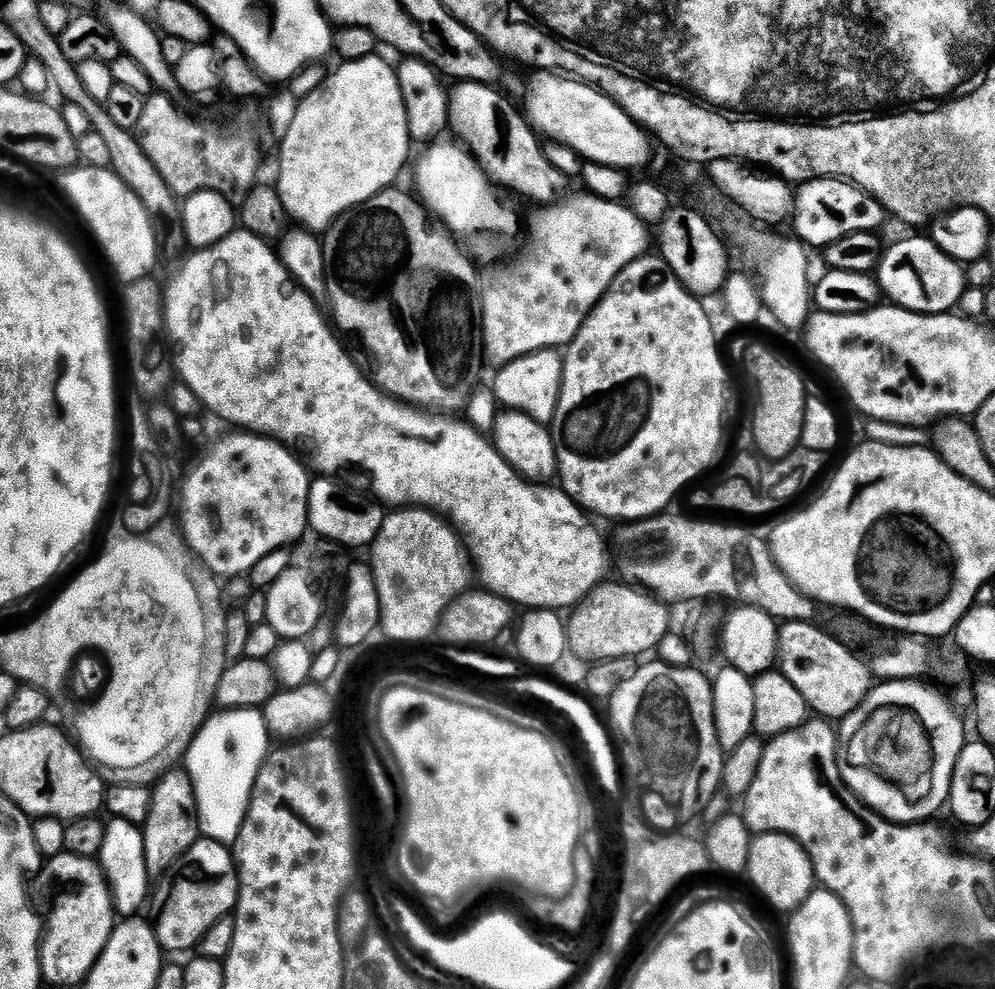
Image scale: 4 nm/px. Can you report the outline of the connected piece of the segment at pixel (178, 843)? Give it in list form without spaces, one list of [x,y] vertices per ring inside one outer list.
[[[178,769],[167,771],[162,776],[164,778],[162,780],[160,778],[155,783],[157,786],[156,788],[154,786],[151,791],[149,812],[142,825],[147,872],[154,880],[169,867],[170,870],[176,863],[179,863],[181,857],[201,835],[193,782],[185,769]]]

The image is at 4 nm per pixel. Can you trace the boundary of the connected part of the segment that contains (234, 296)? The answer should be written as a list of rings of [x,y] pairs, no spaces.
[[[237,230],[231,232],[226,238],[222,238],[222,242],[218,242],[213,248],[201,248],[191,254],[193,256],[181,266],[180,273],[164,288],[164,322],[171,343],[173,340],[180,347],[180,357],[177,360],[175,357],[174,360],[179,379],[188,384],[190,390],[194,390],[194,394],[198,394],[201,405],[205,409],[209,408],[214,415],[221,416],[228,424],[237,424],[240,427],[237,429],[279,440],[285,448],[290,448],[299,454],[309,469],[317,468],[320,471],[317,473],[321,477],[336,478],[339,477],[338,474],[343,468],[361,468],[372,479],[372,488],[376,491],[375,499],[381,505],[391,506],[396,510],[409,506],[427,508],[428,511],[447,518],[462,537],[463,547],[474,565],[475,575],[477,572],[481,582],[484,583],[481,585],[495,596],[501,596],[503,600],[513,606],[521,604],[524,610],[542,608],[571,610],[588,597],[596,585],[605,579],[604,567],[607,564],[609,567],[610,556],[606,551],[605,537],[603,540],[599,530],[588,521],[589,513],[576,501],[571,500],[559,487],[537,487],[535,483],[519,476],[498,454],[495,443],[487,435],[477,432],[471,424],[463,419],[453,418],[448,414],[433,414],[431,411],[421,410],[419,407],[403,403],[389,396],[387,392],[381,392],[362,371],[361,365],[357,361],[356,365],[348,357],[347,350],[336,341],[337,333],[330,327],[326,316],[326,321],[324,321],[324,316],[320,313],[319,306],[316,305],[319,303],[292,279],[269,241],[260,239],[252,232]]]

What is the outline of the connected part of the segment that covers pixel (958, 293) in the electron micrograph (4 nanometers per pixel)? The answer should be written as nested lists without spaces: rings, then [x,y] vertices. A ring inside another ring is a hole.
[[[927,235],[912,236],[883,249],[878,269],[881,293],[893,305],[907,312],[923,312],[925,316],[948,314],[966,293],[966,272],[957,261],[943,252]]]

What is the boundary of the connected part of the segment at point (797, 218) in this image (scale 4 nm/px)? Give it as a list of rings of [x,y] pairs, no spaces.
[[[806,180],[794,192],[790,224],[796,227],[795,235],[813,249],[823,250],[850,234],[876,232],[883,226],[884,220],[884,207],[870,193],[849,184],[847,180]]]

